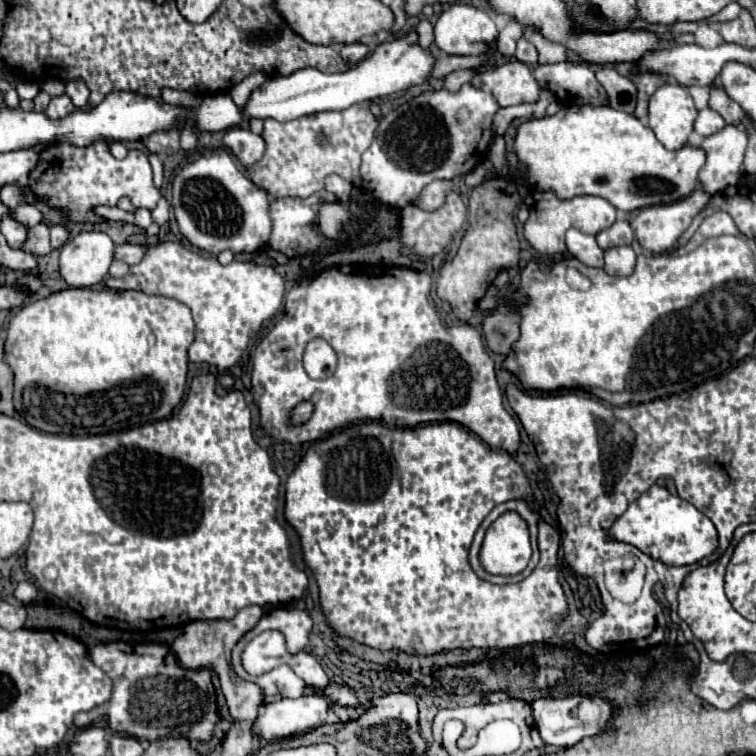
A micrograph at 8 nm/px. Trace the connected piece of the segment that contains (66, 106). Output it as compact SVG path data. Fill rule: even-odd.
M58 95L58 97L52 97L48 109L46 109L46 115L52 117L52 119L58 119L58 117L64 117L68 113L72 113L76 107L72 105L70 97L68 95Z

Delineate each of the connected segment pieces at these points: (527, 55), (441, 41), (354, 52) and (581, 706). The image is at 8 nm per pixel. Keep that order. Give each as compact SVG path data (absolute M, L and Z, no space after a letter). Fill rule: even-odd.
M520 39L514 57L516 57L518 61L526 63L526 65L534 65L534 63L538 61L538 51L536 51L536 47L534 47L532 43L528 43L526 39Z
M454 3L448 9L444 9L442 15L438 17L438 21L434 25L434 35L436 35L436 45L444 53L450 53L450 55L478 55L486 49L488 43L496 41L498 29L492 21L492 17L484 9L478 9L474 5Z
M352 43L352 45L346 45L346 47L342 49L340 55L342 55L342 59L344 59L346 63L356 65L356 63L362 61L368 53L370 53L368 45L364 45L364 43Z
M564 697L564 699L538 699L532 703L532 713L534 713L534 721L536 727L540 731L540 737L544 739L546 745L556 745L556 747L572 747L576 745L576 741L582 741L584 737L590 737L594 733L598 733L602 727L606 727L608 719L610 719L610 705L602 699L592 699L592 715L596 715L598 719L592 717L594 723L586 721L586 697Z

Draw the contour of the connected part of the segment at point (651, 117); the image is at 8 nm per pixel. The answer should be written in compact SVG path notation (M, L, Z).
M660 85L648 101L648 125L666 149L680 149L688 143L696 107L686 87Z

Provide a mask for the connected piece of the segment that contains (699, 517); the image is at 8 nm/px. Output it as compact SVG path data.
M650 487L628 511L612 525L610 537L630 543L646 555L664 561L666 565L690 565L708 557L718 547L718 535L712 521L688 501L670 495L664 487Z

